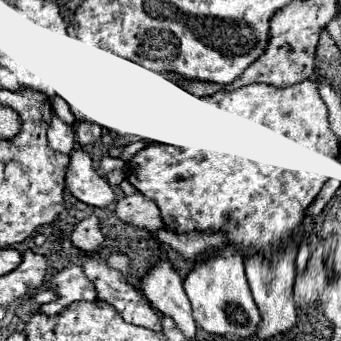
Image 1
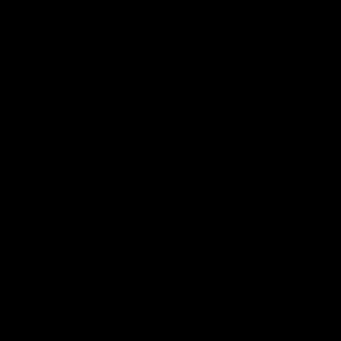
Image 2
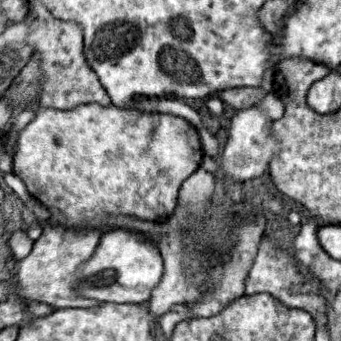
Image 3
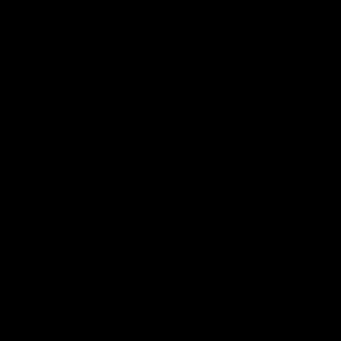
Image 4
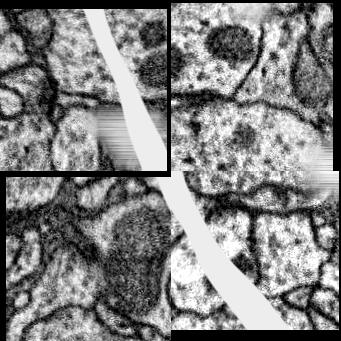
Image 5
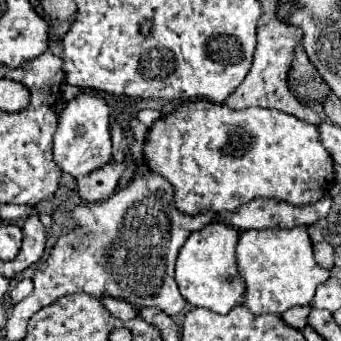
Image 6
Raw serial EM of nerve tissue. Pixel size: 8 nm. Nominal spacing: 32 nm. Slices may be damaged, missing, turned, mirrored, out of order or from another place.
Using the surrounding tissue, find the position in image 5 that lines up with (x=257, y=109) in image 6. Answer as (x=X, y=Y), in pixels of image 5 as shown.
(x=260, y=104)

